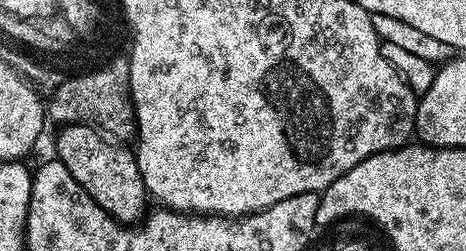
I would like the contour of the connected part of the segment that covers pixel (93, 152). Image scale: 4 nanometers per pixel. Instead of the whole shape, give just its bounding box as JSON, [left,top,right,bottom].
[55,122,148,225]

